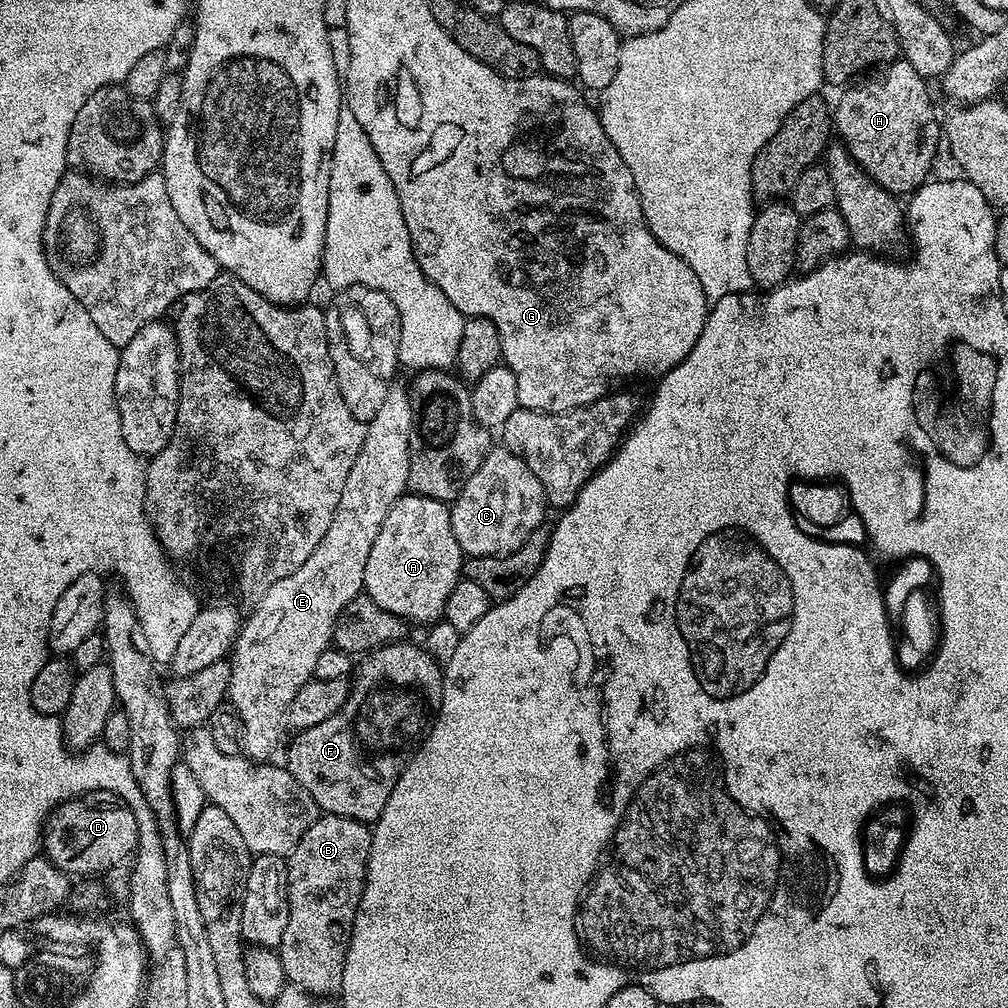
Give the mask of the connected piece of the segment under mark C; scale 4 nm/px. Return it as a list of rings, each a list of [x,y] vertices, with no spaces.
[[[496,446],[488,451],[482,466],[470,474],[466,486],[462,486],[455,500],[451,501],[454,538],[458,538],[458,546],[465,557],[505,556],[518,550],[518,546],[545,523],[544,508],[544,487],[538,482],[534,470],[530,470],[530,466],[509,448]]]

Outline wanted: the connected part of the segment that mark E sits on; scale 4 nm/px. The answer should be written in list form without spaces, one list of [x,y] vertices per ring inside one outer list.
[[[394,382],[388,384],[386,399],[378,409],[378,414],[367,421],[364,430],[364,441],[358,458],[354,458],[354,466],[350,466],[350,475],[346,477],[346,490],[342,490],[342,498],[338,501],[338,510],[330,522],[330,530],[326,530],[326,538],[318,542],[314,554],[294,570],[286,578],[274,582],[257,600],[256,609],[243,621],[240,635],[232,646],[230,653],[230,686],[227,699],[236,713],[242,718],[244,727],[243,755],[253,762],[264,762],[280,744],[280,731],[285,731],[286,717],[290,702],[294,702],[294,694],[306,686],[306,682],[314,677],[314,666],[318,657],[333,643],[332,635],[337,635],[338,625],[344,615],[344,607],[355,596],[364,591],[364,575],[366,574],[366,558],[370,558],[370,546],[374,546],[374,538],[378,538],[378,530],[382,530],[382,522],[386,514],[394,506],[394,502],[405,495],[410,470],[410,430],[412,429],[412,398],[407,387]]]

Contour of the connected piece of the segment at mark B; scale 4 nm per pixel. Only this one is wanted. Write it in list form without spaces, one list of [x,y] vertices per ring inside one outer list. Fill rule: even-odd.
[[[321,815],[287,857],[288,921],[278,949],[289,985],[316,998],[339,993],[372,845],[369,825],[345,816]]]

